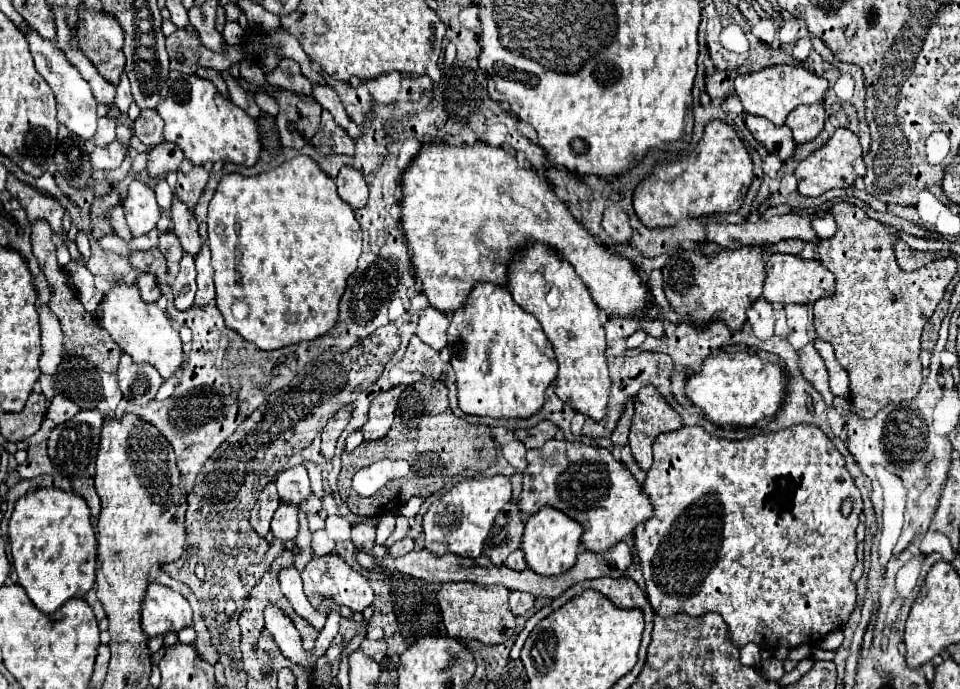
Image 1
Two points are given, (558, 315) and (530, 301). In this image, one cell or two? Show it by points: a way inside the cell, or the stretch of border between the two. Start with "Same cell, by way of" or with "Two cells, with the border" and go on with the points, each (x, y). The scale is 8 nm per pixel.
Same cell, by way of (544, 310), (533, 300)

